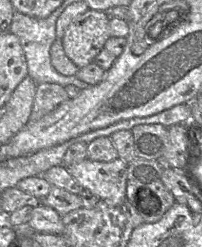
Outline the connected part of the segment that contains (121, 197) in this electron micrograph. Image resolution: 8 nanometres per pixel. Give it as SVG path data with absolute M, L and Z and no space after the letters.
M119 157L110 162L86 158L67 169L85 190L107 205L120 207L126 199L128 164Z

